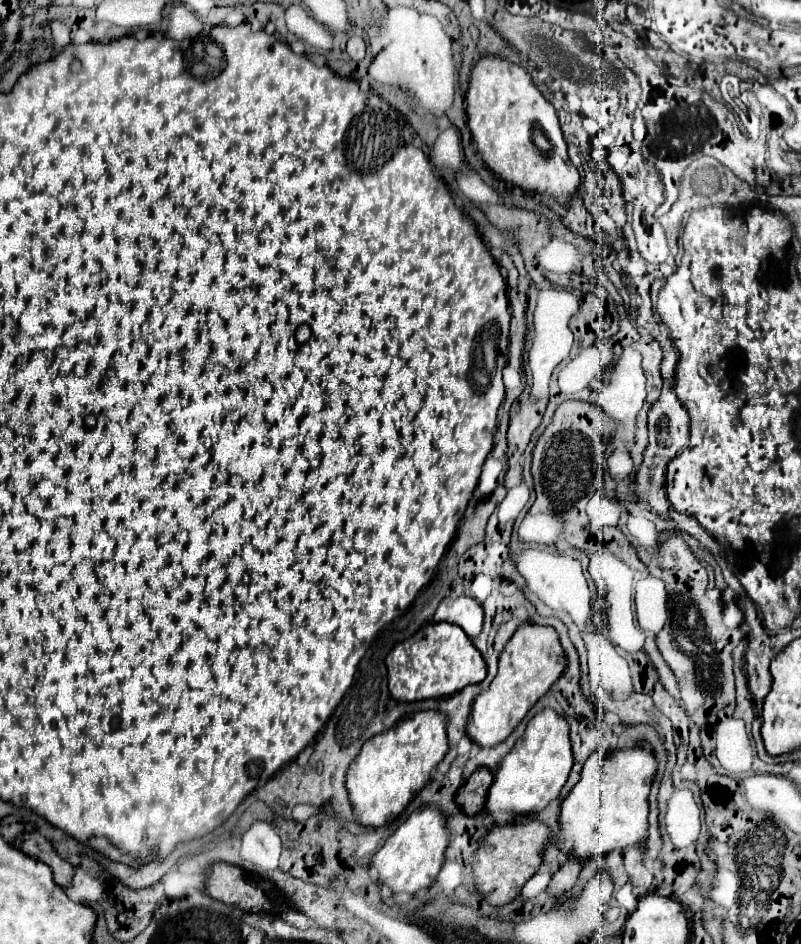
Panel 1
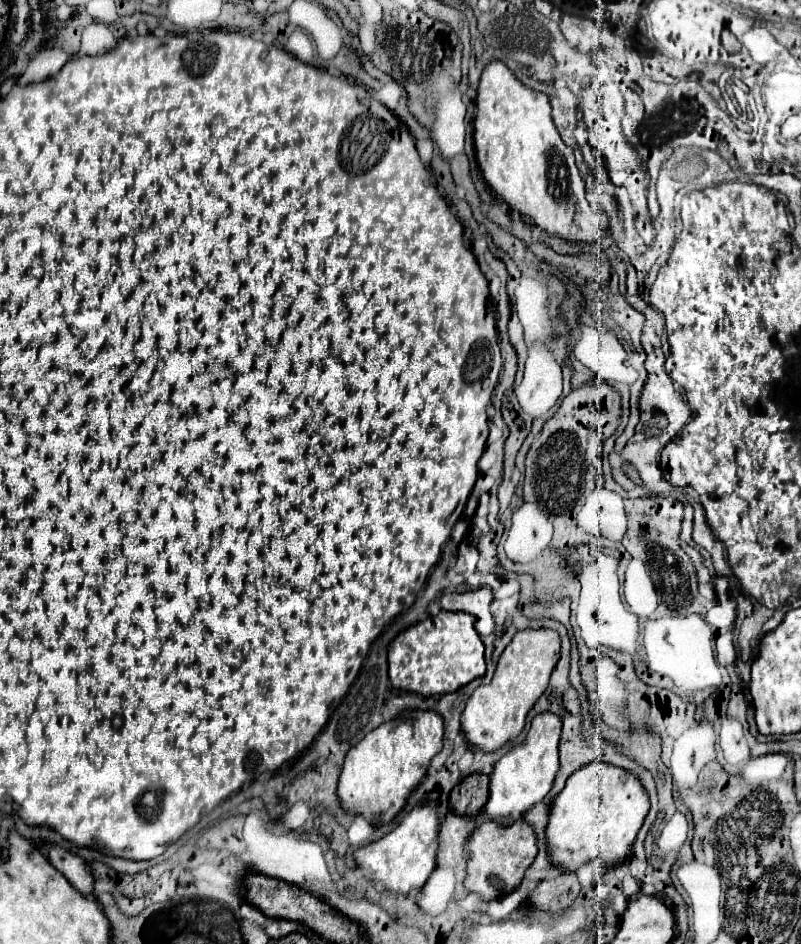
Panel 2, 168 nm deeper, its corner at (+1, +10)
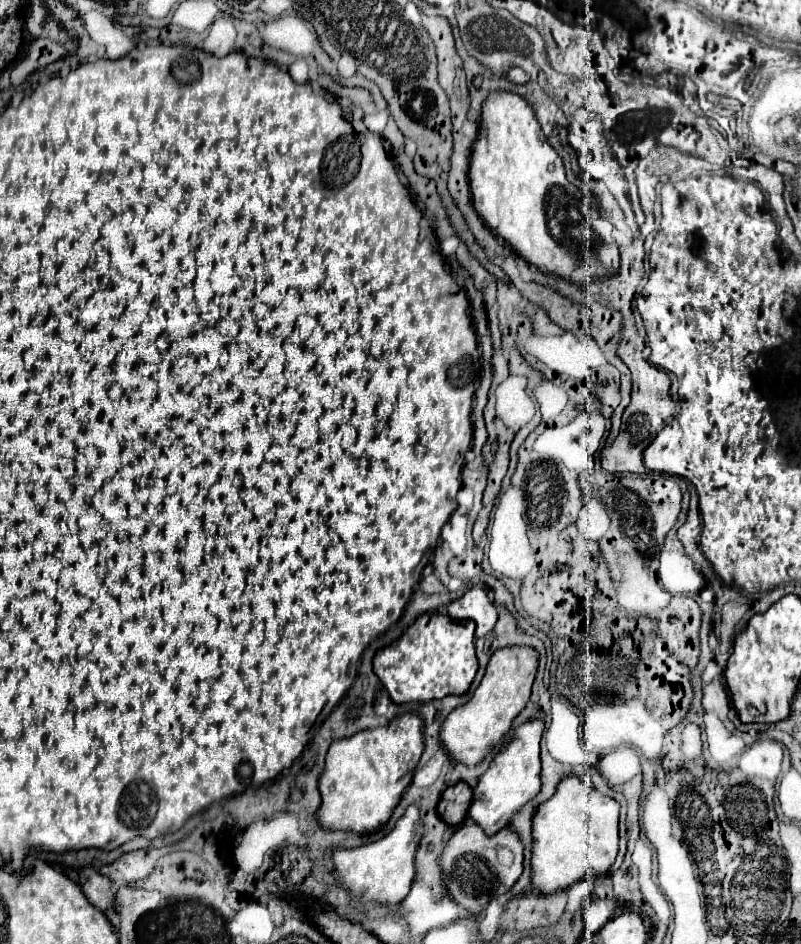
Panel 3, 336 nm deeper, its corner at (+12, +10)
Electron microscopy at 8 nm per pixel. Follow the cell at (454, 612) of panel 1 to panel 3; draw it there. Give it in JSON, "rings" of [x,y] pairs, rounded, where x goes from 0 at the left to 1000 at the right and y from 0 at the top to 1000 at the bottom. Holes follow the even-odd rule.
{"rings":[[[589,621],[587,625],[579,627],[577,633],[562,638],[557,642],[557,646],[559,646],[562,655],[592,657],[594,659],[594,676],[609,672],[622,657],[619,642],[612,638],[607,625],[597,623],[597,621]]]}

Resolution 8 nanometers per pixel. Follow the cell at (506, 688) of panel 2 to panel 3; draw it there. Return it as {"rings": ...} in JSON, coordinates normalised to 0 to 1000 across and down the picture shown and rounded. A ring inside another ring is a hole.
{"rings":[[[634,684],[634,686],[619,689],[612,695],[607,714],[599,727],[594,729],[592,737],[582,746],[567,750],[554,763],[554,769],[549,771],[552,788],[567,805],[592,811],[607,799],[612,799],[612,794],[637,773],[639,763],[659,746],[669,710],[672,710],[672,691],[662,684]]]}

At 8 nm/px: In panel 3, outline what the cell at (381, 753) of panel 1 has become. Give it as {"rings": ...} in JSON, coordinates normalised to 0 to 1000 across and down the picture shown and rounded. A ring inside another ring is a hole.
{"rings":[[[502,756],[477,771],[449,773],[437,782],[414,786],[400,822],[400,875],[442,881],[462,881],[479,875],[497,854],[504,835],[514,828],[527,792],[529,765],[519,756]]]}

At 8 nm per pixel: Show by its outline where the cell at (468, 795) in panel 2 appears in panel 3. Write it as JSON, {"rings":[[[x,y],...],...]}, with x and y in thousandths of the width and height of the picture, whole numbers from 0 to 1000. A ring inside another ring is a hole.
{"rings":[[[572,828],[562,835],[557,835],[547,850],[549,867],[562,875],[577,873],[582,869],[584,854],[589,852],[589,841],[592,841],[592,837],[582,828]]]}

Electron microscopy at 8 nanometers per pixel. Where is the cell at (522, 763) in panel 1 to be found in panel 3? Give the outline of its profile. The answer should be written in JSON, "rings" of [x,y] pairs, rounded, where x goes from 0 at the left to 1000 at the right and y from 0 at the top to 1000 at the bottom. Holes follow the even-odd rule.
{"rings":[[[659,763],[649,767],[639,786],[629,797],[619,799],[612,807],[612,814],[597,826],[592,835],[592,847],[587,854],[587,867],[609,883],[619,883],[624,877],[637,873],[637,864],[664,847],[674,839],[674,784],[679,775],[679,763]]]}

